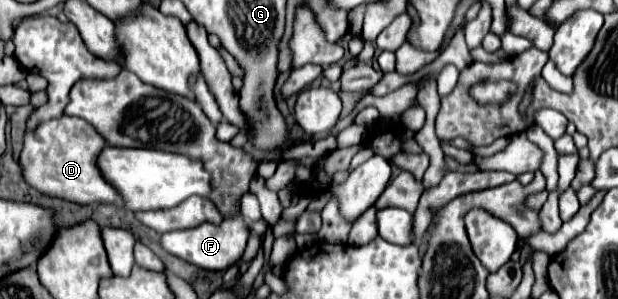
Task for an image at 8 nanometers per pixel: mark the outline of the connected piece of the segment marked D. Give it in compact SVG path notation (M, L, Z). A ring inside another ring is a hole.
M57 117L41 123L35 133L29 133L23 137L25 145L21 151L21 167L25 181L53 197L61 197L79 205L91 205L91 203L105 203L105 205L119 205L125 207L125 199L117 189L101 177L97 157L107 145L101 135L83 119L79 117Z

